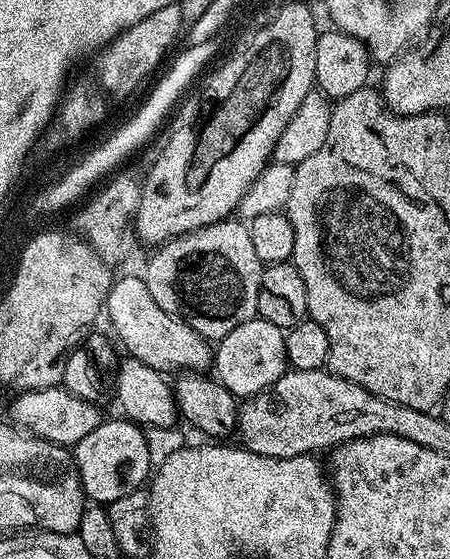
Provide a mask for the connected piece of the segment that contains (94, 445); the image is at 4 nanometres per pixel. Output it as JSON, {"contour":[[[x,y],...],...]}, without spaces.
{"contour":[[[127,418],[119,419],[105,419],[97,428],[90,430],[82,442],[74,445],[80,486],[85,497],[100,506],[112,504],[118,498],[126,498],[126,494],[131,492],[141,491],[154,468],[152,448],[144,437],[145,429]]]}

